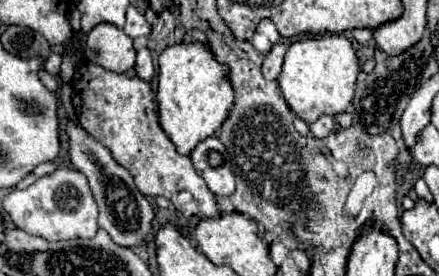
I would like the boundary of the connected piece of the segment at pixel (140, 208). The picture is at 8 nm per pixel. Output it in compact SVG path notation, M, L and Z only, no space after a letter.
M68 122L66 132L70 136L70 160L88 178L88 184L98 202L100 228L104 228L110 234L110 238L116 244L120 244L122 248L134 248L134 246L144 244L144 240L152 228L154 208L148 202L148 198L136 188L130 172L126 168L122 168L120 164L116 164L110 150L106 146L102 146L100 142L96 142L84 128L78 128L76 124Z

